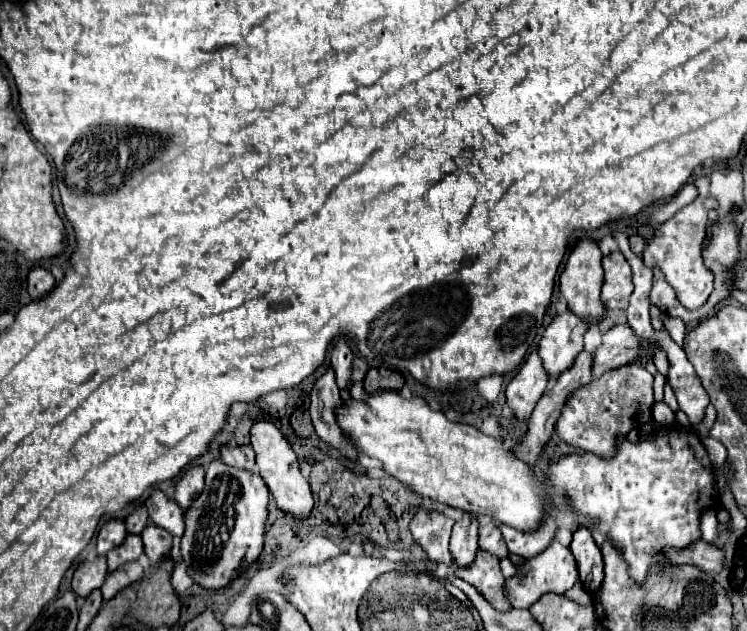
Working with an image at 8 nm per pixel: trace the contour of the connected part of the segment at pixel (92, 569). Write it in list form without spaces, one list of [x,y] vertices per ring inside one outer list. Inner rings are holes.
[[[98,555],[92,561],[80,561],[74,571],[72,591],[76,593],[76,597],[84,599],[92,589],[102,587],[106,573],[108,573],[108,567],[106,567],[104,555]]]

